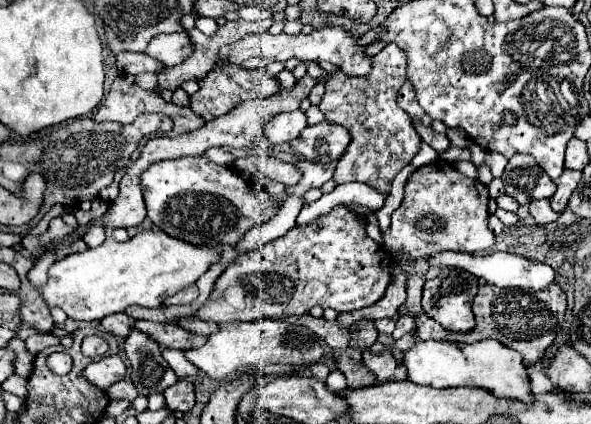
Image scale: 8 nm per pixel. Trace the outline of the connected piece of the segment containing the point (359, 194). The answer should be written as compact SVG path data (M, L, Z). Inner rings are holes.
M365 183L337 185L331 193L325 193L321 199L317 199L313 203L305 203L301 213L297 215L297 225L309 225L341 205L379 211L385 205L385 201L387 201L385 193L373 189Z

